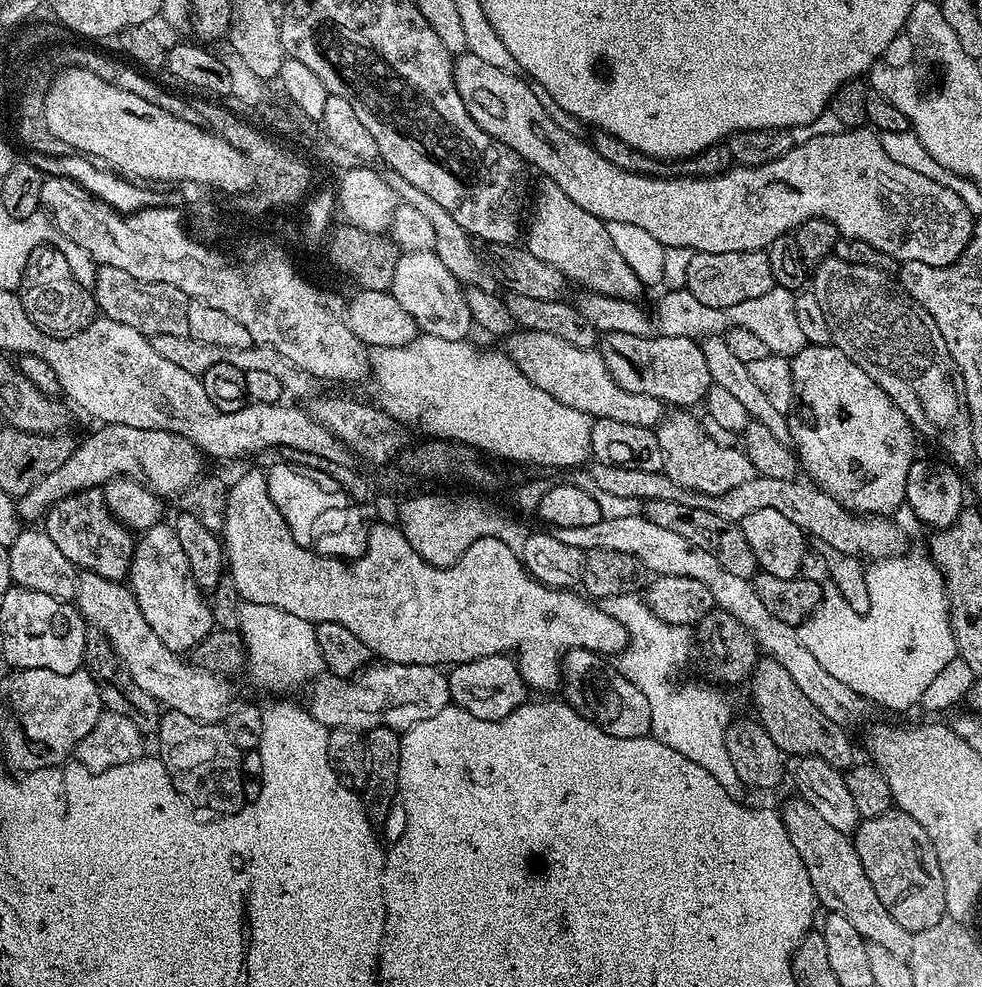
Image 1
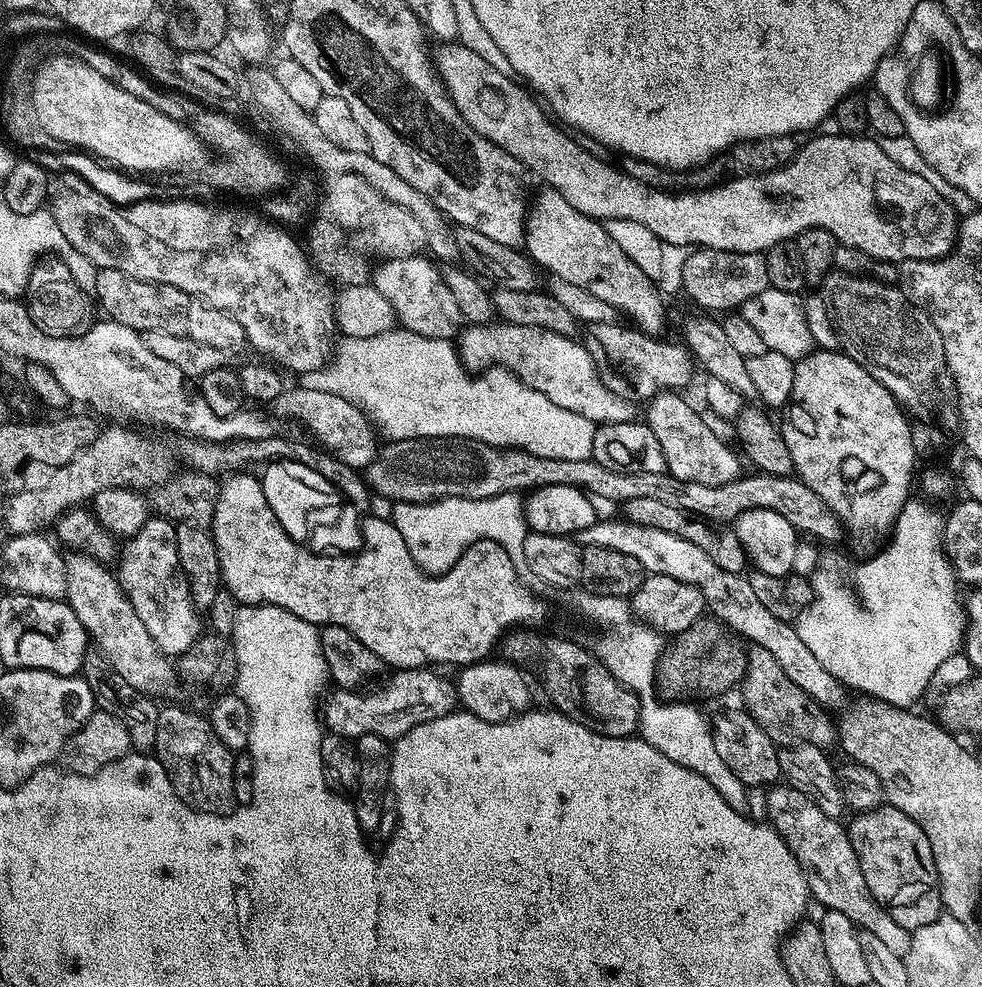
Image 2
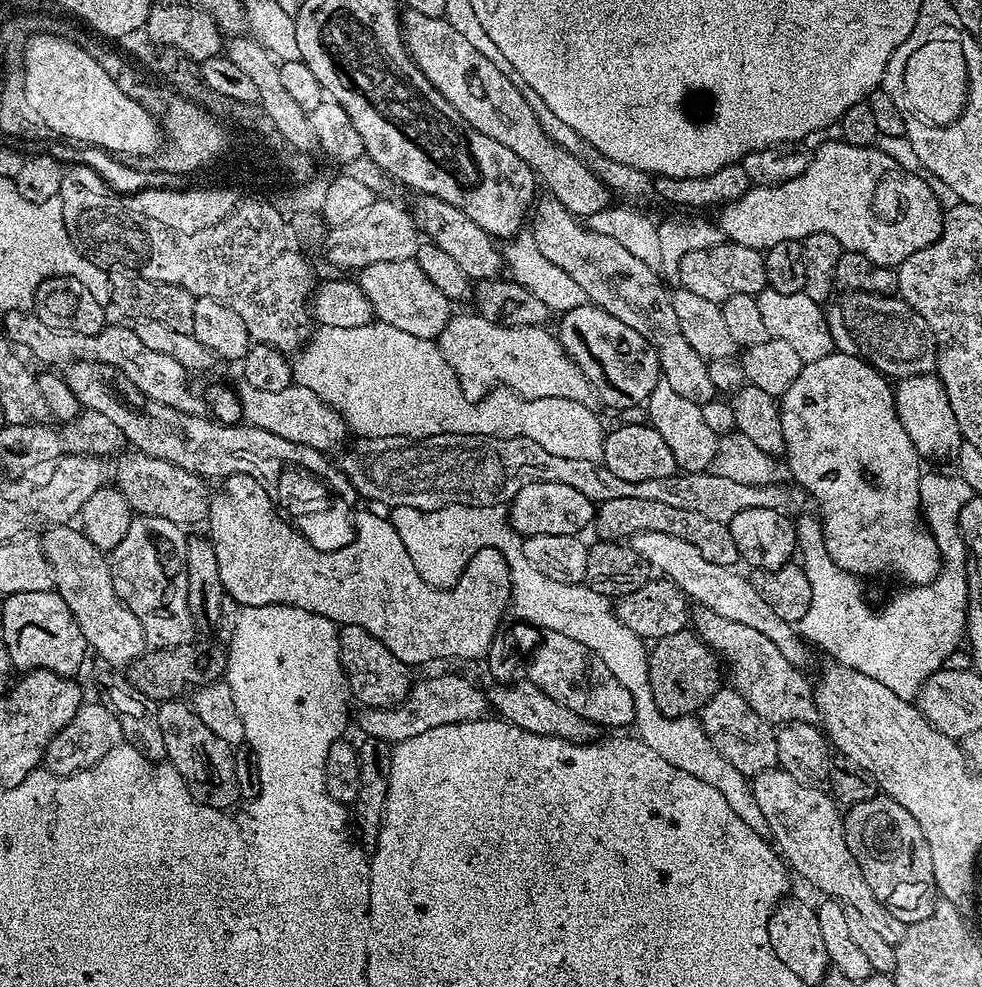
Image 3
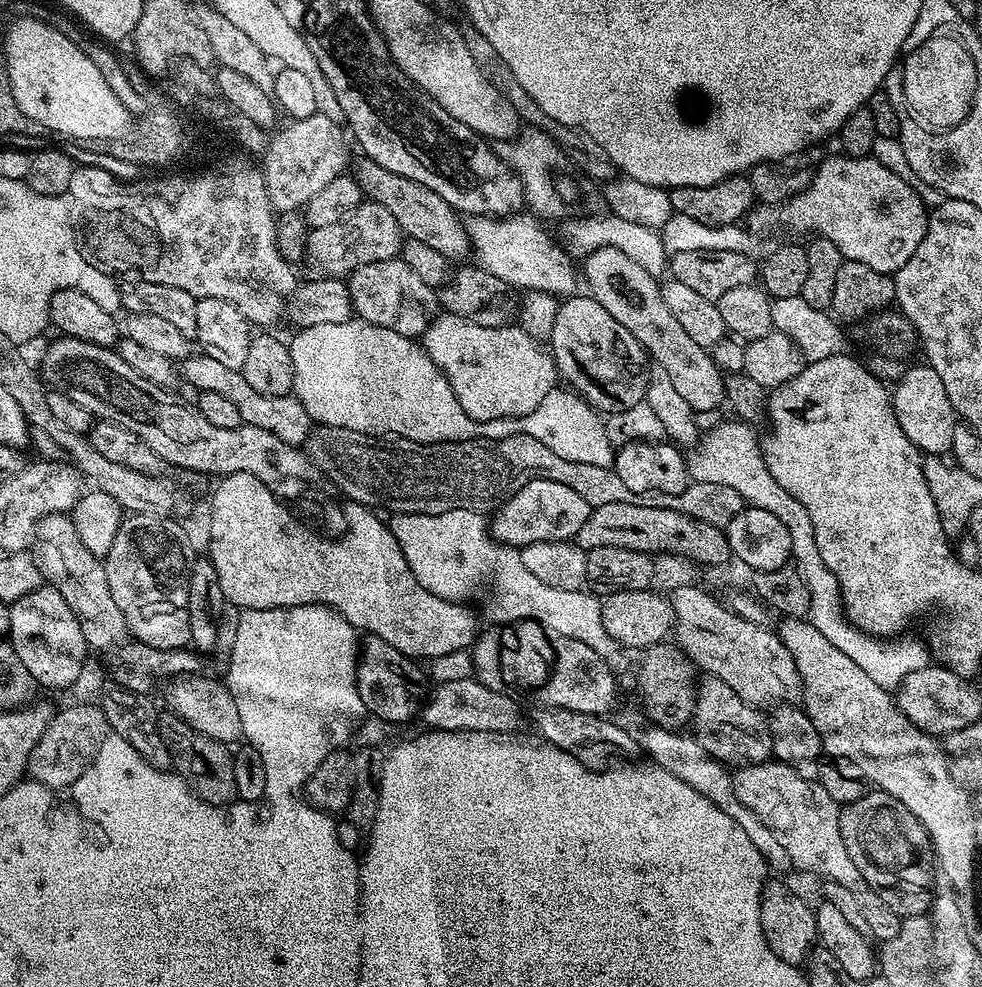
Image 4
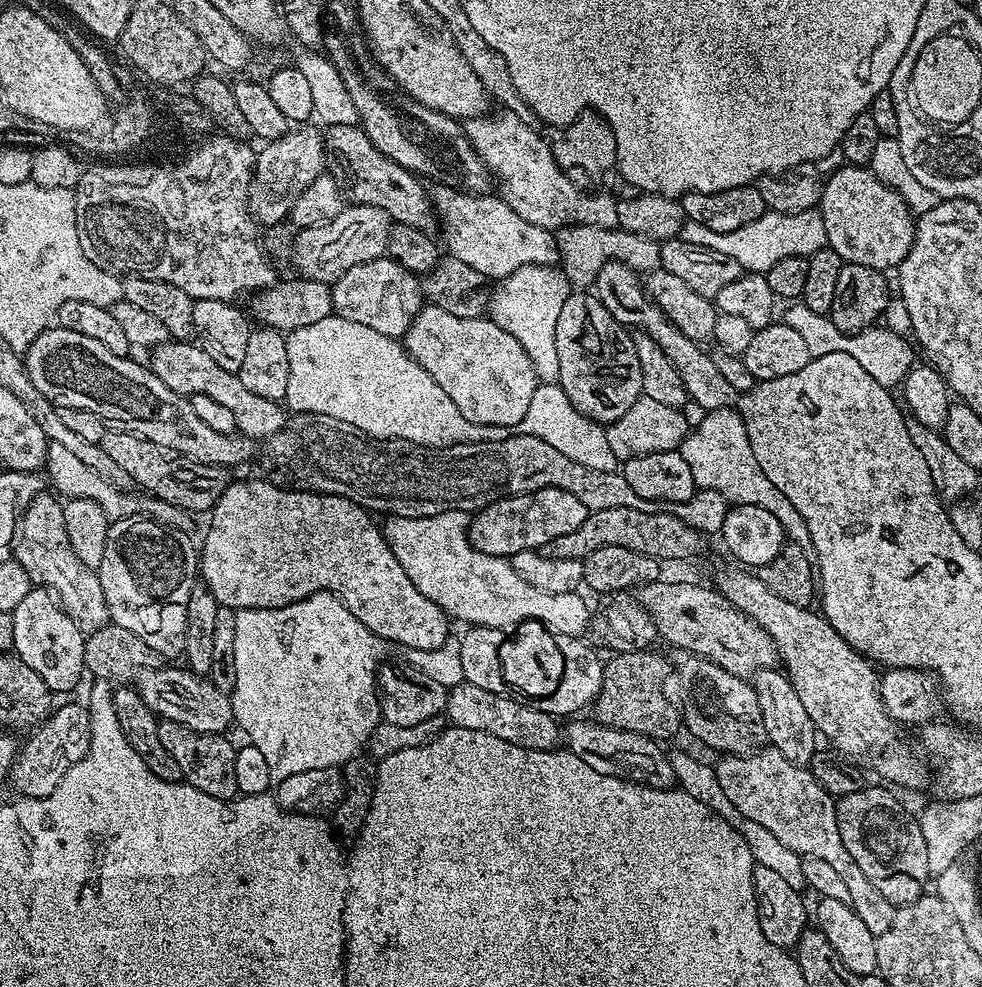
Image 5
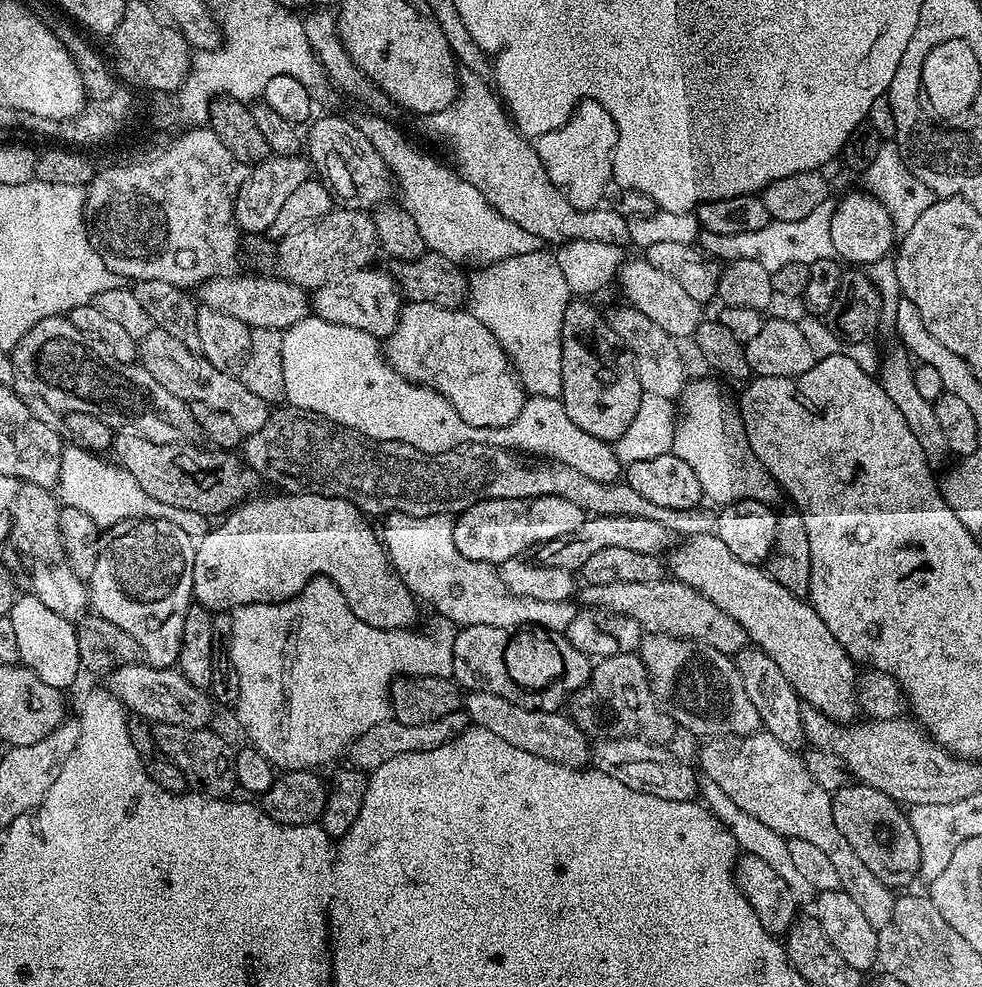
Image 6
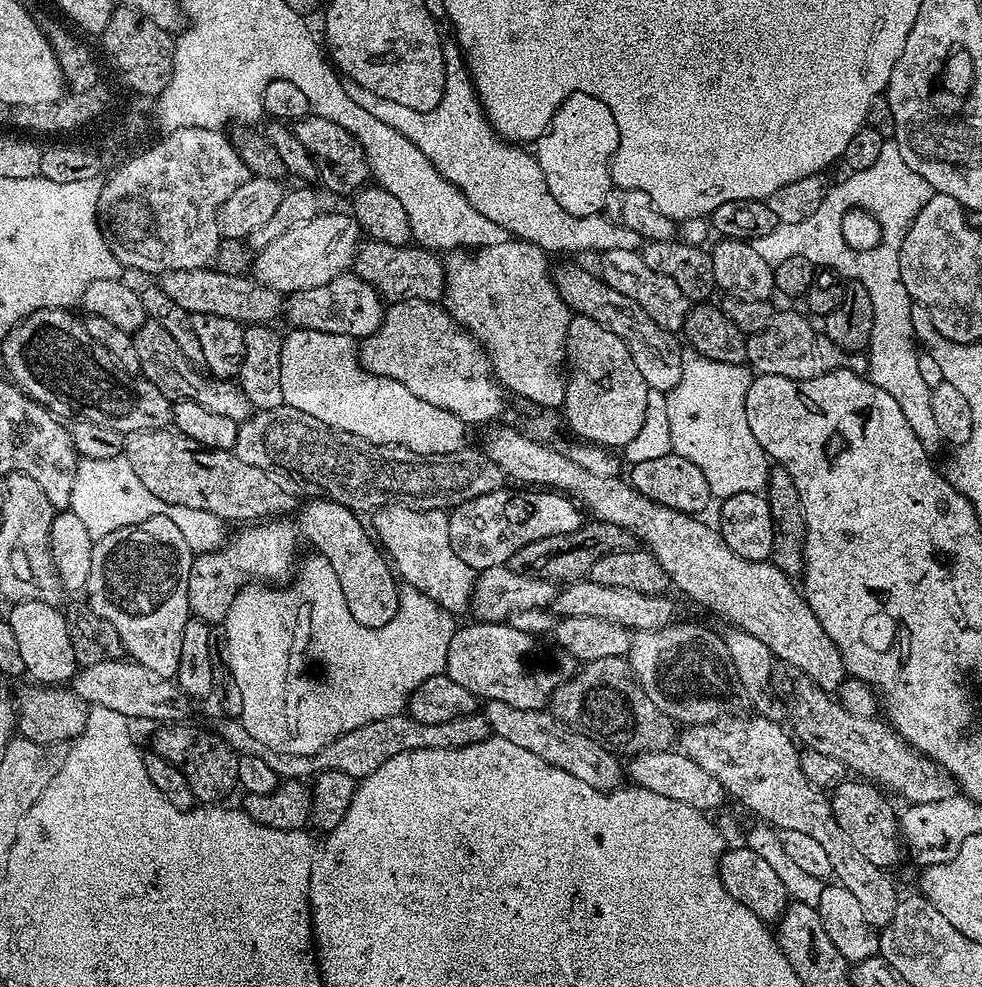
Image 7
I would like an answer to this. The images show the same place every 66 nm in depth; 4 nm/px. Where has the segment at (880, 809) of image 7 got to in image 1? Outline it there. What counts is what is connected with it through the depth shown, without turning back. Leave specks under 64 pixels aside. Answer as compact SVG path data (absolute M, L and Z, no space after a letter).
M890 810L886 814L878 814L869 820L861 819L854 833L856 853L862 862L862 870L866 870L866 878L870 878L870 886L874 886L874 894L882 901L882 906L890 910L894 922L910 933L930 930L946 916L946 890L942 882L942 866L938 866L938 854L934 854L934 842L930 842L930 834L910 818L910 814L899 810Z

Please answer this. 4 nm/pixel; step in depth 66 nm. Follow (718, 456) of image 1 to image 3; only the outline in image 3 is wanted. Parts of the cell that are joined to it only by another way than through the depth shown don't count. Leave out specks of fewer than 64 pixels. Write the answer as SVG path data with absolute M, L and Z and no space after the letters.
M663 378L656 381L654 390L647 398L646 420L654 430L658 430L658 434L662 434L666 446L670 446L670 454L674 454L676 467L681 473L707 472L713 467L718 443L717 432L708 425L707 415L701 405L682 398Z

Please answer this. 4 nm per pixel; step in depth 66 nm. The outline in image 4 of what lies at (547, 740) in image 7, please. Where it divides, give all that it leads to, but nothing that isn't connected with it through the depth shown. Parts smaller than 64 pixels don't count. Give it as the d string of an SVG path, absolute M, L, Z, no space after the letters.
M445 680L429 691L422 704L422 717L429 729L438 732L515 732L519 733L520 708L507 691L490 690L481 680Z

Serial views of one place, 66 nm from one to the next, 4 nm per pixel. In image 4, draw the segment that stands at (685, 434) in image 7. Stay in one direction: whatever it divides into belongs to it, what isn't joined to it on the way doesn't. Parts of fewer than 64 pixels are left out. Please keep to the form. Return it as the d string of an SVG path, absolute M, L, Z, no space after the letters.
M716 408L694 414L696 425L704 433L695 447L687 453L689 477L731 486L738 490L745 505L770 510L770 514L774 514L774 518L778 518L778 522L782 522L782 526L790 530L794 567L803 576L810 590L810 610L806 617L808 623L814 626L814 630L818 630L818 634L822 634L822 638L827 638L834 646L838 646L838 650L842 650L846 658L862 666L862 670L866 670L866 674L870 674L870 678L874 678L878 686L895 689L906 678L906 674L929 663L930 657L923 642L870 636L848 623L840 602L840 583L834 578L834 574L830 574L826 562L822 562L818 554L818 546L814 542L814 522L810 522L810 513L806 511L806 506L802 506L798 498L786 494L786 490L782 490L782 486L774 482L770 470L766 468L761 437L756 437L757 429L739 418L721 422L722 413L720 408Z

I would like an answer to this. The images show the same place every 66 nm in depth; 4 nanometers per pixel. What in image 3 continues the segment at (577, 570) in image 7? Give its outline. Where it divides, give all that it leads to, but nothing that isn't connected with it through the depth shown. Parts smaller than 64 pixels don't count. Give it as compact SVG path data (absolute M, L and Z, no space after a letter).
M610 498L599 501L595 528L600 535L597 537L604 542L628 542L638 534L657 532L685 539L696 546L707 561L717 566L732 568L740 560L738 546L734 546L734 538L726 524L713 522L703 514L694 514L694 510L678 510L678 506L663 502L646 502L646 498Z

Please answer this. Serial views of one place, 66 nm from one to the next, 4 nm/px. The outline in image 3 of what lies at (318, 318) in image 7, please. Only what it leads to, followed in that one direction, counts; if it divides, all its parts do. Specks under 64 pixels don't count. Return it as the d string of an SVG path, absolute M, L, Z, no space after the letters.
M415 259L374 262L374 266L359 269L358 283L362 294L366 294L370 302L373 317L379 323L406 330L406 334L414 334L414 338L436 340L454 315L453 305L446 294L442 294L442 290L438 290L438 286L434 286L426 274L422 274L422 268Z

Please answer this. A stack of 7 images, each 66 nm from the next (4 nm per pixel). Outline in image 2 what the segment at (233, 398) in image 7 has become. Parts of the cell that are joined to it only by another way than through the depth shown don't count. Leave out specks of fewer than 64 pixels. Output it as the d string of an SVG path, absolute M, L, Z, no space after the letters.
M288 386L277 400L271 401L270 408L273 408L282 419L293 420L294 423L301 424L323 451L335 456L346 466L364 470L376 457L378 433L373 428L371 420L358 406L354 406L351 400L338 398L338 394L326 394L326 390Z

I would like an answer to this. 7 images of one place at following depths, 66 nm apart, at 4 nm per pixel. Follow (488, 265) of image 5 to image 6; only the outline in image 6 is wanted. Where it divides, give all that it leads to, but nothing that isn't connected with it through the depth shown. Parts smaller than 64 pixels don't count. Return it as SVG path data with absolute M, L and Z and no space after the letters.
M380 114L364 115L368 116L358 120L362 134L370 138L374 150L382 154L382 162L386 162L392 171L399 203L408 211L410 218L414 218L427 251L442 254L442 258L450 258L461 266L487 266L518 254L541 251L542 241L538 237L510 222L510 218L502 218L502 214L498 214L498 210L494 210L494 206L490 206L482 193L466 182L455 167L448 165L447 168L442 161L415 148Z

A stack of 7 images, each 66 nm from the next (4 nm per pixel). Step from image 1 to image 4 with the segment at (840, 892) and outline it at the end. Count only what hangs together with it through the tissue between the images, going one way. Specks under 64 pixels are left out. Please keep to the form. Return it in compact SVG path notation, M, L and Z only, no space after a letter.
M769 758L763 764L745 764L737 767L732 772L732 785L738 802L742 802L742 806L746 806L746 810L758 814L758 818L762 818L762 822L766 822L767 828L774 833L774 838L778 838L778 842L786 849L786 854L790 854L793 865L797 869L800 867L804 872L824 876L825 881L838 882L842 886L846 886L846 890L850 890L854 894L854 898L858 898L858 906L862 906L862 915L866 918L868 932L877 941L883 942L894 938L894 934L898 934L902 923L901 917L896 916L894 910L890 910L890 906L886 906L886 902L882 902L878 893L868 887L858 866L854 866L854 858L850 858L850 854L846 854L846 842L842 842L842 830L840 829L841 805L836 804L834 798L830 798L830 794L826 794L826 790L822 790L819 782L802 778L802 774L798 774L790 766L780 763L775 758Z

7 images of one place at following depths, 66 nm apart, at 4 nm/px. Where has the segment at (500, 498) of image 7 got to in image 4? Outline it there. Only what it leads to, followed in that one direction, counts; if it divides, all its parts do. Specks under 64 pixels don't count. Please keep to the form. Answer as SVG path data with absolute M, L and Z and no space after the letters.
M532 480L496 509L490 520L490 531L499 544L508 544L517 550L534 542L575 541L578 530L582 530L592 509L586 498L570 490L570 486L562 486L562 482Z

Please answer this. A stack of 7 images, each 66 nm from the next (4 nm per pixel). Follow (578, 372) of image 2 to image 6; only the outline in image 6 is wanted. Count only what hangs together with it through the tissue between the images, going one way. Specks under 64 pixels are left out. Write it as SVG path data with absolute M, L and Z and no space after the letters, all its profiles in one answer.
M434 302L405 303L401 307L396 329L383 341L382 355L389 366L407 380L441 392L450 406L454 406L454 410L462 414L462 422L468 422L470 426L508 428L510 422L514 422L526 406L524 386L508 355L502 350L498 338L494 338L494 334L490 334L490 330L486 330L486 326L482 326L482 322L478 322L478 318L463 307L443 308L434 306Z

